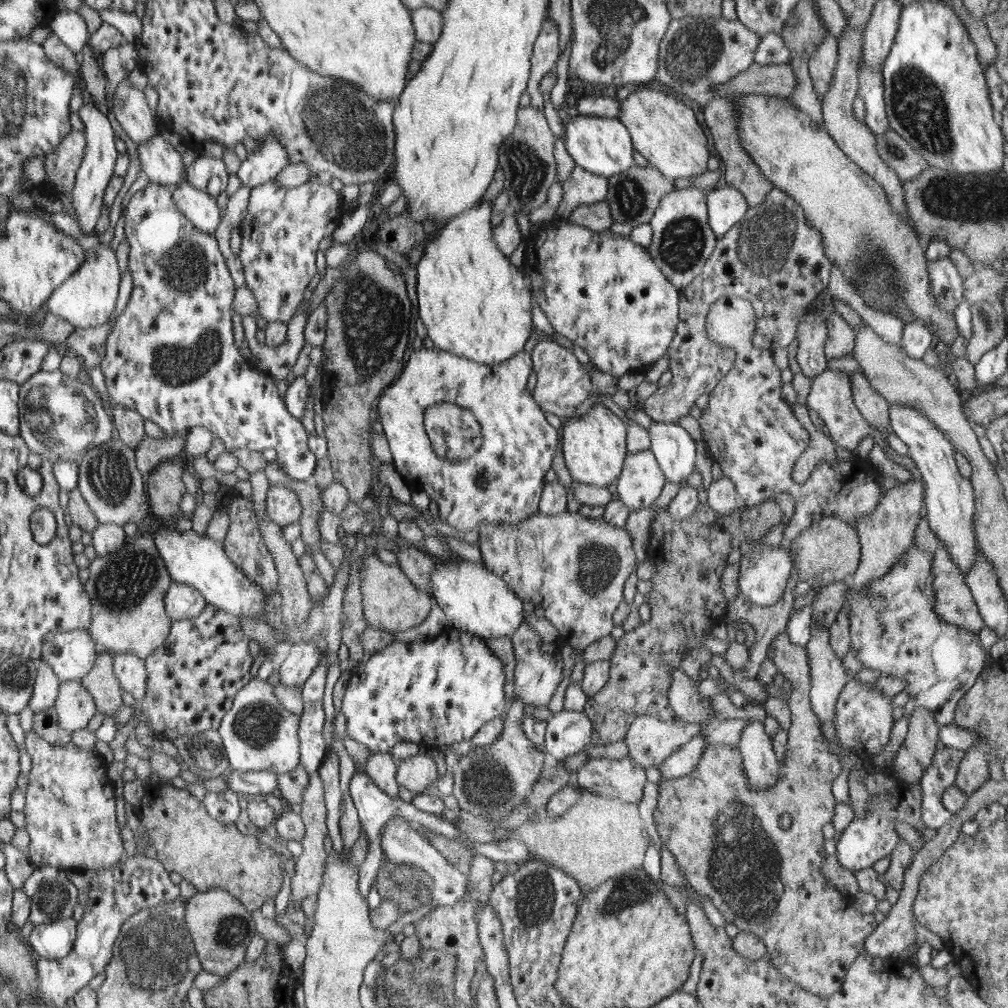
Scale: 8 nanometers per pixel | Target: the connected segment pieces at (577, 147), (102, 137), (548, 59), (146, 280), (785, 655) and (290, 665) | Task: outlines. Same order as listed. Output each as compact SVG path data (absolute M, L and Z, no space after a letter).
M578 113L565 120L562 134L568 154L583 170L600 176L614 176L634 165L633 144L628 129L622 121L612 117L597 117Z
M93 99L77 105L79 117L83 120L83 132L86 137L84 159L77 172L77 180L73 187L73 207L78 214L78 222L84 234L92 234L101 215L103 196L109 180L114 176L118 152L115 145L116 133L110 125L110 120Z
M547 12L541 34L538 35L537 42L533 46L533 70L530 71L529 87L527 88L531 98L530 106L539 108L541 111L544 111L544 99L539 84L556 67L556 61L559 59L561 51L558 28Z
M148 183L144 189L138 190L130 199L124 214L125 235L130 246L127 269L131 272L133 278L133 289L129 301L124 310L115 318L111 324L108 338L105 346L104 360L102 360L101 369L104 374L104 382L108 396L116 401L124 409L135 411L142 416L143 420L150 420L164 430L165 436L176 438L176 436L187 436L188 432L194 426L202 426L210 430L213 437L222 440L226 451L233 453L236 449L246 448L250 451L259 453L267 452L271 449L277 456L276 462L287 472L290 478L301 480L303 482L312 482L314 480L317 468L317 457L309 449L309 436L298 417L294 417L284 406L285 400L280 398L274 381L264 376L260 370L252 370L246 362L246 358L236 350L234 336L232 336L232 298L234 292L237 292L230 272L226 268L226 262L220 254L220 246L217 237L198 229L193 221L182 213L173 199L172 189L163 187L158 183Z
M781 632L772 641L770 649L768 649L767 658L774 660L777 670L780 671L785 678L793 684L794 689L789 695L788 705L791 710L791 726L787 730L787 743L785 748L785 757L779 762L779 777L775 785L767 789L754 788L749 783L744 765L743 758L739 747L727 744L713 744L706 746L701 759L698 761L697 767L685 777L674 779L672 781L662 782L659 789L659 799L656 810L654 811L654 824L659 834L660 841L666 847L666 850L674 856L674 860L678 863L680 874L688 880L688 884L694 888L695 892L701 896L708 896L714 900L714 906L724 916L727 923L736 925L740 932L754 933L760 937L766 945L766 952L773 965L781 972L782 976L787 977L790 981L798 984L802 989L820 997L830 997L842 987L849 966L856 960L856 957L865 950L864 943L866 938L870 936L878 922L876 922L873 914L862 914L856 908L853 908L854 897L842 896L822 874L822 863L826 861L827 853L824 850L824 835L822 835L822 827L832 822L835 801L831 791L831 784L834 778L843 770L843 766L839 761L839 757L831 753L829 744L825 741L825 737L821 733L819 718L811 709L810 689L811 689L811 668L807 650L804 647L792 644L786 632Z
M310 642L292 644L290 654L281 664L279 682L286 686L301 686L321 659L320 649Z

